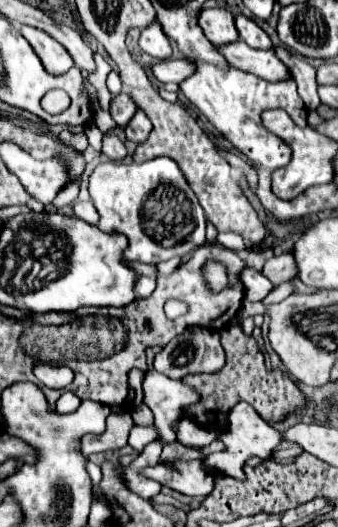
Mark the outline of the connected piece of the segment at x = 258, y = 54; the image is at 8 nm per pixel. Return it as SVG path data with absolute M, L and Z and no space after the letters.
M236 40L230 44L216 46L216 50L228 60L230 66L258 74L270 82L278 82L282 78L290 78L288 68L276 58L272 50L250 48L244 40Z

